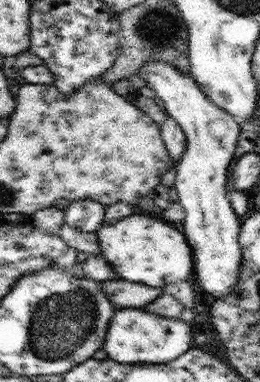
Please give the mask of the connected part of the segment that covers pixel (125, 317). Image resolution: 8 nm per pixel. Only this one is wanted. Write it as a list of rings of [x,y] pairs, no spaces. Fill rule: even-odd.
[[[117,308],[109,332],[104,340],[103,350],[106,356],[115,362],[123,364],[137,363],[167,363],[179,358],[184,352],[187,352],[191,344],[196,339],[191,332],[191,324],[184,322],[175,322],[171,318],[159,318],[142,308]]]

